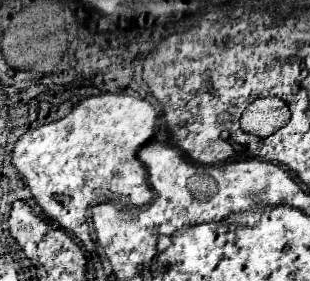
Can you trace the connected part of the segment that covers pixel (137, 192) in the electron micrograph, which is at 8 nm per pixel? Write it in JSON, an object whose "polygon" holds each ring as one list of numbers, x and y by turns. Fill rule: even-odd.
{"polygon":[[118,94,84,98,62,120,26,132,14,146,12,164,24,176,26,186,44,214,56,220,92,252,94,242,86,214,90,206,110,200,146,206,154,196,146,180,146,170,138,160,138,150,152,138,154,124,156,110,142,98]]}

